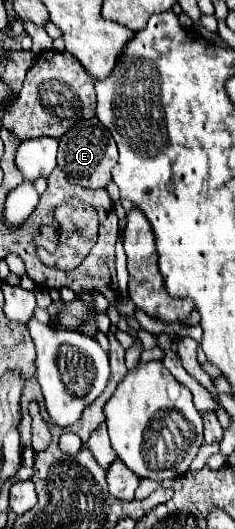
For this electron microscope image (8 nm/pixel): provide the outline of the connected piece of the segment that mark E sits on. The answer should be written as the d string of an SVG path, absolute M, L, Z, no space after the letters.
M98 118L78 122L78 126L70 128L58 144L58 168L66 174L70 184L96 190L106 188L112 182L112 168L118 162L118 150L112 134L98 122Z

